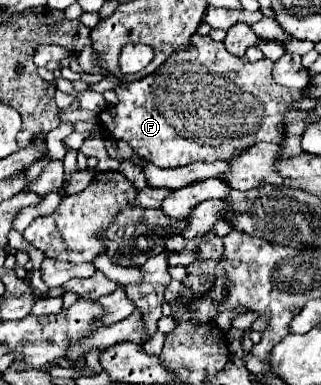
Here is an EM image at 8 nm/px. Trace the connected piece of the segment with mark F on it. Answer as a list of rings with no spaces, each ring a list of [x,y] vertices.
[[[193,34],[189,50],[177,50],[171,54],[157,72],[137,80],[123,82],[119,80],[115,94],[119,102],[105,108],[99,114],[103,132],[113,140],[127,142],[137,156],[147,162],[153,162],[161,168],[177,168],[191,162],[231,162],[233,156],[255,142],[283,142],[283,114],[293,100],[305,96],[301,90],[279,86],[273,76],[273,62],[267,58],[259,62],[249,62],[245,56],[233,56],[225,50],[223,42],[215,42],[209,36]]]

